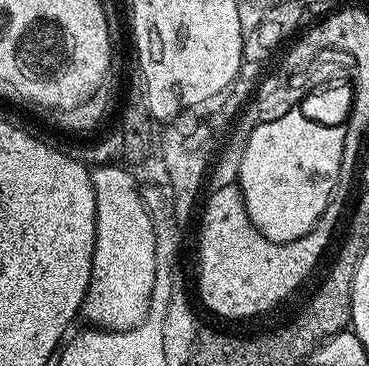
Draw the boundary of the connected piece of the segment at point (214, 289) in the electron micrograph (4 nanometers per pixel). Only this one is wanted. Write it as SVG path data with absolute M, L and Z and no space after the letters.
M239 183L225 186L222 190L209 191L207 197L204 221L200 224L200 300L210 311L220 316L236 320L239 316L256 316L259 312L270 311L315 270L320 255L328 248L327 238L315 231L307 232L302 238L291 240L288 244L267 240L246 214Z

